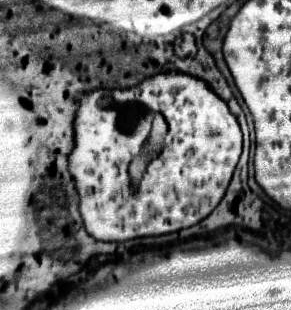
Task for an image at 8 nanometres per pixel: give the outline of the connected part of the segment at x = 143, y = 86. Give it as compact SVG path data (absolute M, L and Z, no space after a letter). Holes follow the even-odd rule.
M162 71L146 77L136 87L126 89L92 89L78 93L74 113L74 147L68 155L68 171L74 177L74 185L80 197L78 209L86 231L98 241L128 241L148 235L166 235L200 223L220 203L226 187L232 179L234 167L242 153L242 131L236 115L228 103L216 95L208 81L180 71ZM160 111L168 121L168 135L164 149L148 165L142 183L132 187L128 175L130 159L134 159L150 137L152 113Z

